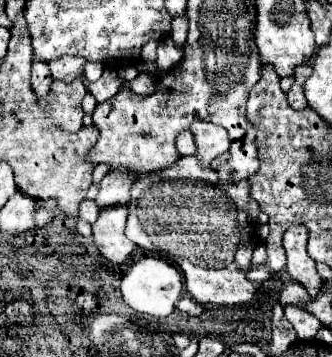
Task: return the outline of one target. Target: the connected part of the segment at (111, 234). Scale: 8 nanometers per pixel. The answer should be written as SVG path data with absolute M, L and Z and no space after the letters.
M110 207L106 211L100 211L98 221L92 225L94 243L98 251L112 263L122 265L130 259L136 245L124 235L128 219L126 207Z

